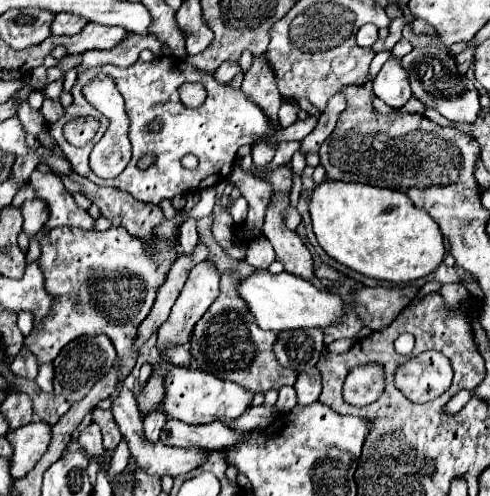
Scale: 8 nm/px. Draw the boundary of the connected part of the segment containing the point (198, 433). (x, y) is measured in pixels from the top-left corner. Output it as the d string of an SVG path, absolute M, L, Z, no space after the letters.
M168 419L162 427L160 441L168 447L204 447L204 449L224 449L234 445L238 437L246 433L234 433L222 421L206 425L186 425L174 419Z

